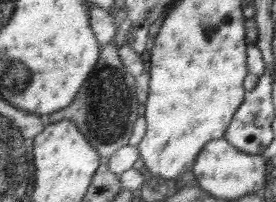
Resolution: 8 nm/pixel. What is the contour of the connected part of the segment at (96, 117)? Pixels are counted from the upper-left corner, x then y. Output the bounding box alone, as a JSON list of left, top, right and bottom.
[44,39,137,159]

